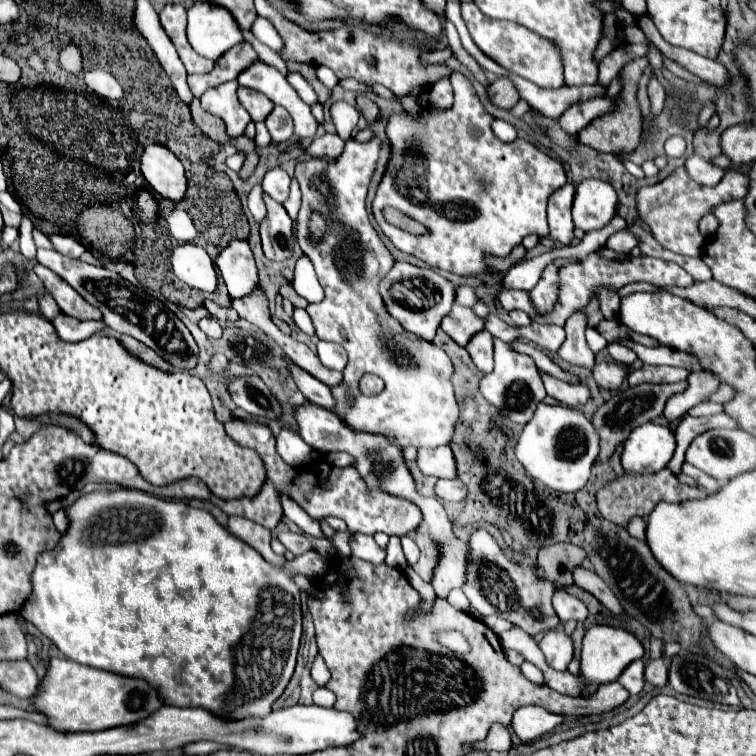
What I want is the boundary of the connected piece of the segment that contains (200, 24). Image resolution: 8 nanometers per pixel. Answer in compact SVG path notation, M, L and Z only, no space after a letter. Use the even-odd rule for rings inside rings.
M194 4L188 8L186 36L192 48L210 60L218 60L242 40L234 16L226 8L210 4Z

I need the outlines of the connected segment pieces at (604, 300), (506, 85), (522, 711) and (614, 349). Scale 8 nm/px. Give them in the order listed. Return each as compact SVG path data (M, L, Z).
M602 288L600 290L600 308L602 308L602 314L604 314L604 318L608 318L608 320L614 320L616 316L618 316L618 304L620 304L620 298L618 298L618 294L616 292L608 292L606 294L606 290Z
M498 78L494 84L488 86L488 98L498 106L498 108L504 108L504 110L510 110L518 100L520 100L520 94L516 92L514 84L506 78Z
M522 706L514 712L510 726L522 740L522 744L528 744L536 738L542 738L546 732L552 732L564 718L558 714L552 714L540 706Z
M614 342L614 344L608 344L608 354L612 356L612 360L616 362L616 364L626 364L626 366L630 366L634 360L636 360L636 354L628 348L628 346L624 346L624 344L618 344L618 342Z

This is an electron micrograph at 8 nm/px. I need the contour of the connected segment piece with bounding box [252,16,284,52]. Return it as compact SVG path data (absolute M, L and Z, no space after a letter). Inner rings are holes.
M256 18L254 20L254 24L252 24L252 34L262 42L262 44L266 44L266 46L270 46L272 50L282 50L282 46L284 46L284 42L282 42L282 38L278 36L278 32L276 32L276 28L266 20L266 18Z

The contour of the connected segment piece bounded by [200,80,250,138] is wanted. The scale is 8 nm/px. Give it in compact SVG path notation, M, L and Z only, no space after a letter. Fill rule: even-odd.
M232 80L232 82L224 82L218 88L212 88L210 92L206 92L200 98L202 106L210 114L216 114L216 116L220 116L224 120L226 134L230 138L244 136L244 130L246 130L246 126L250 122L250 116L244 110L244 106L240 104L240 100L236 96L236 90L238 90L238 82Z

